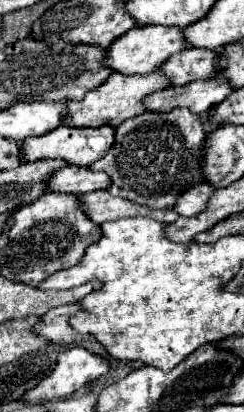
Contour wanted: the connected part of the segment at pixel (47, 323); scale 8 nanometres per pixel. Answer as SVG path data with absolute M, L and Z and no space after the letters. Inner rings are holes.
M61 305L55 309L49 309L41 321L33 327L35 335L45 337L47 341L55 345L72 345L81 342L85 338L80 333L75 333L73 327L69 327L69 315L73 315L79 307L77 305ZM51 337L51 339L49 339Z

